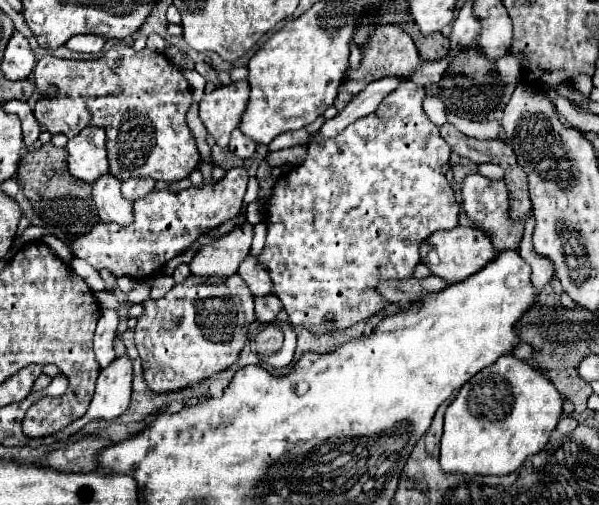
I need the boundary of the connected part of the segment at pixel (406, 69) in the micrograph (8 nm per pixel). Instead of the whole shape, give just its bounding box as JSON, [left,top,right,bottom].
[335,25,421,111]

